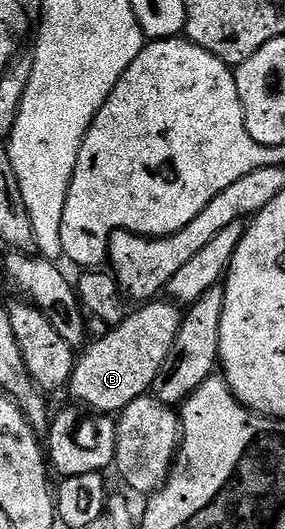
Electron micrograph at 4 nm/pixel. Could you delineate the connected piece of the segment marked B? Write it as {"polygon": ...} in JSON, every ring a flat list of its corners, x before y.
{"polygon":[[149,301,138,306,138,311,130,310,123,322,106,330,102,339,94,343,92,340,76,356,67,391,78,399,78,404,86,403,81,405,93,413,120,413,140,395,150,394,167,353,171,353,171,345,175,345,183,314,172,301,157,302,161,301]]}

